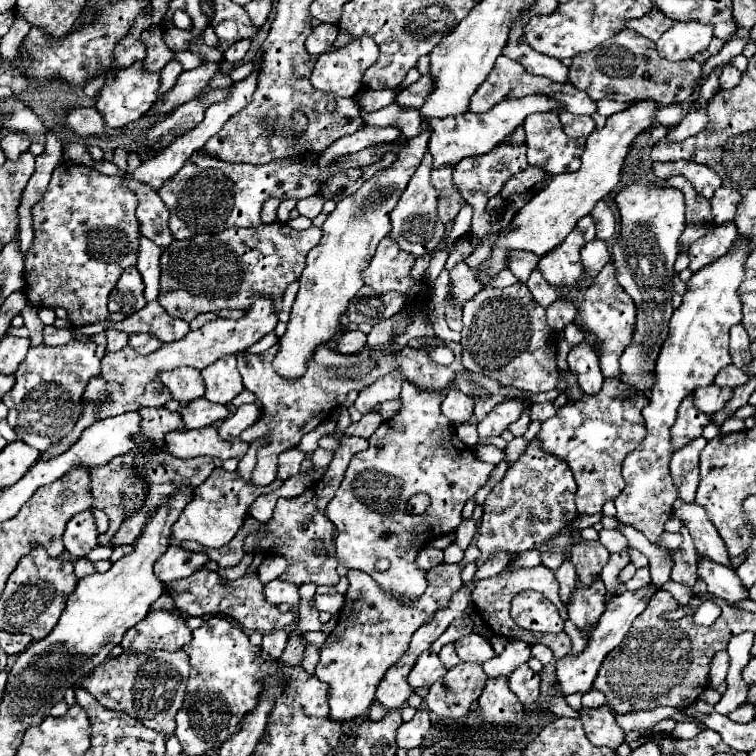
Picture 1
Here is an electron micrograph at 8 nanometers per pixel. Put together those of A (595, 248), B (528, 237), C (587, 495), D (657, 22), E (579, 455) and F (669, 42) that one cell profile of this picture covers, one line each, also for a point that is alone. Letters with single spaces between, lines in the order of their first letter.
A
B
C E
D
F

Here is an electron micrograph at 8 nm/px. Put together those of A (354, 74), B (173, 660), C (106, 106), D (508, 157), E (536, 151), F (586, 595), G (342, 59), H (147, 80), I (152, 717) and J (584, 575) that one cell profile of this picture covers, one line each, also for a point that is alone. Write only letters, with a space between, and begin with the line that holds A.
A G
B I
C H
D
E
F
J

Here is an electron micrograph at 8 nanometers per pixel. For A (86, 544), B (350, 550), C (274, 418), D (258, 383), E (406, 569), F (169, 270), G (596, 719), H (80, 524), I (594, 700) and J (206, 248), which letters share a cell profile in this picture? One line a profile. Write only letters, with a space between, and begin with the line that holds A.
A H
B E
C D
F J
G
I

